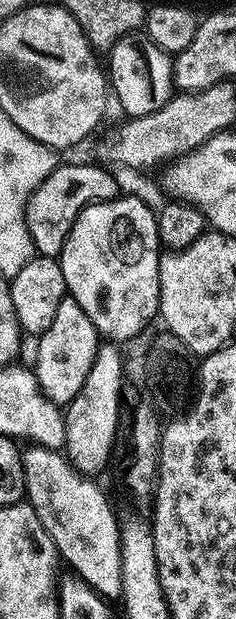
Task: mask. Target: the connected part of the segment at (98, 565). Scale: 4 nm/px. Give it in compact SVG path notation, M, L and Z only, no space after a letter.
M27 447L22 450L23 470L27 491L27 504L37 511L37 519L49 531L60 558L76 569L80 578L100 597L118 598L123 592L119 531L121 523L115 519L107 497L94 485L94 480L79 474L62 452L44 447Z

